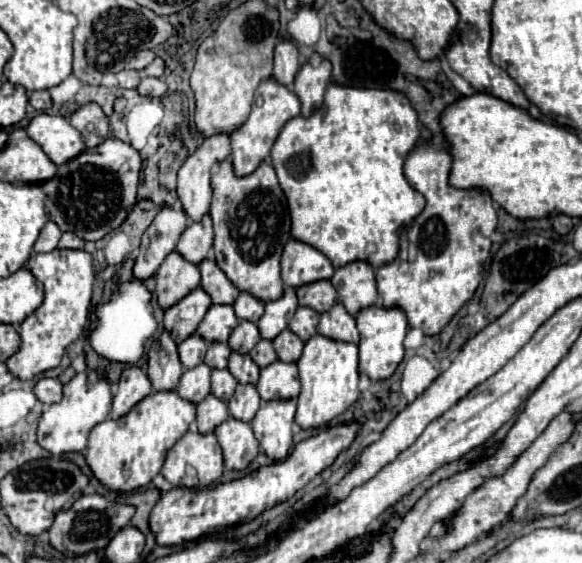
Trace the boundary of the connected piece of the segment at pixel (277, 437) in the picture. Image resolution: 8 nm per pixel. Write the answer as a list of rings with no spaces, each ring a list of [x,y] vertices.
[[[269,400],[263,402],[251,420],[253,432],[271,460],[283,460],[293,444],[293,418],[295,400]]]

